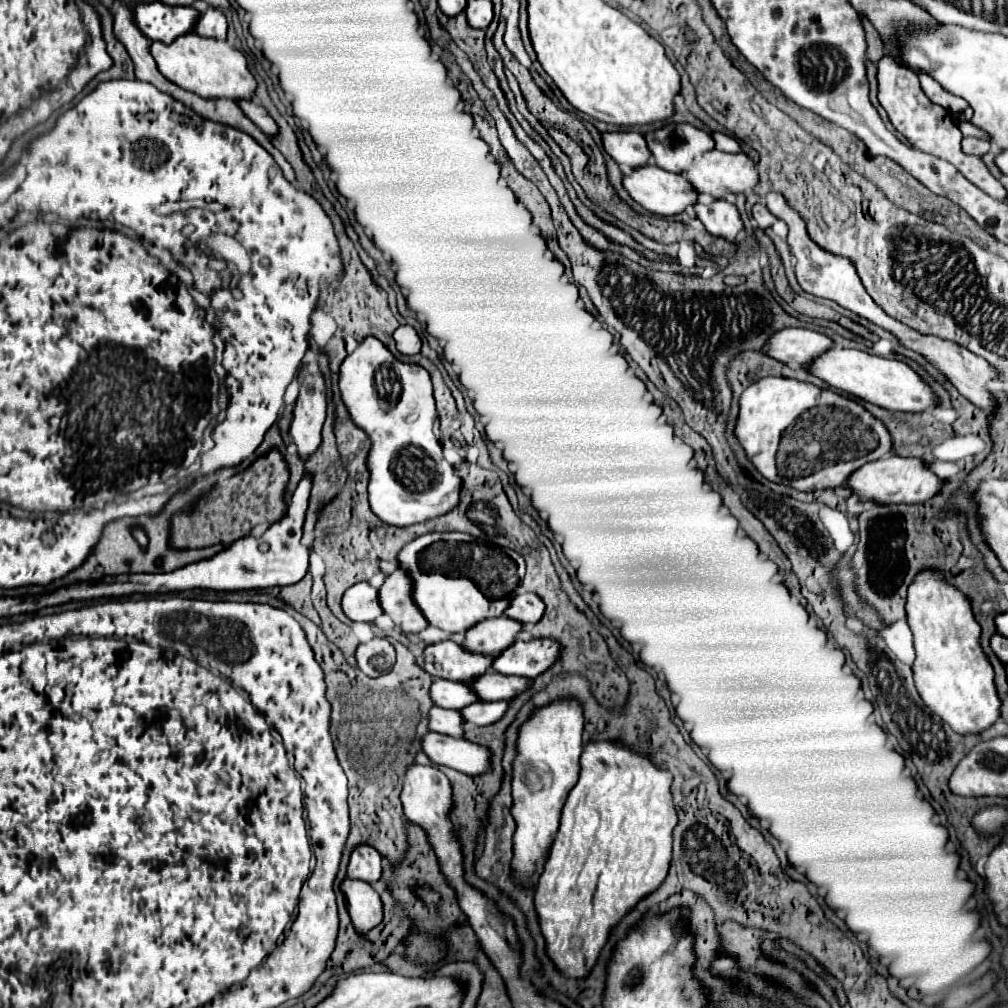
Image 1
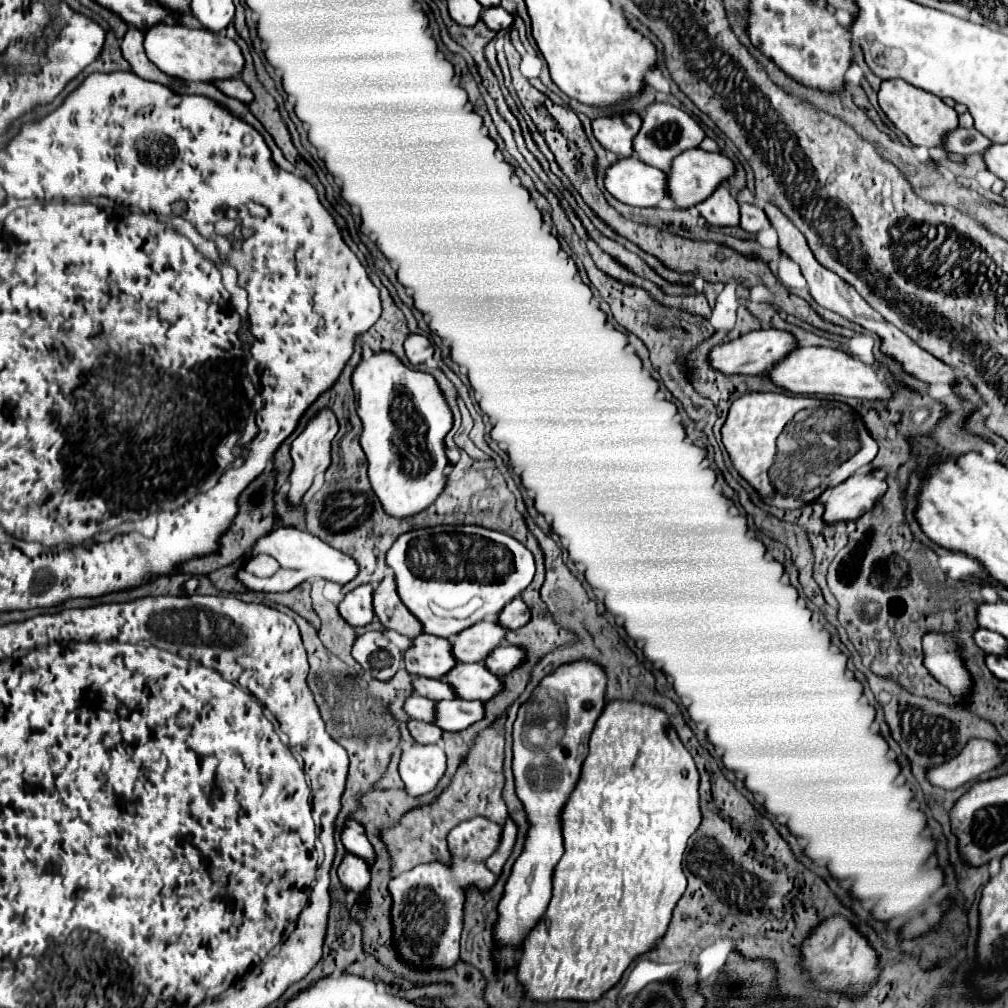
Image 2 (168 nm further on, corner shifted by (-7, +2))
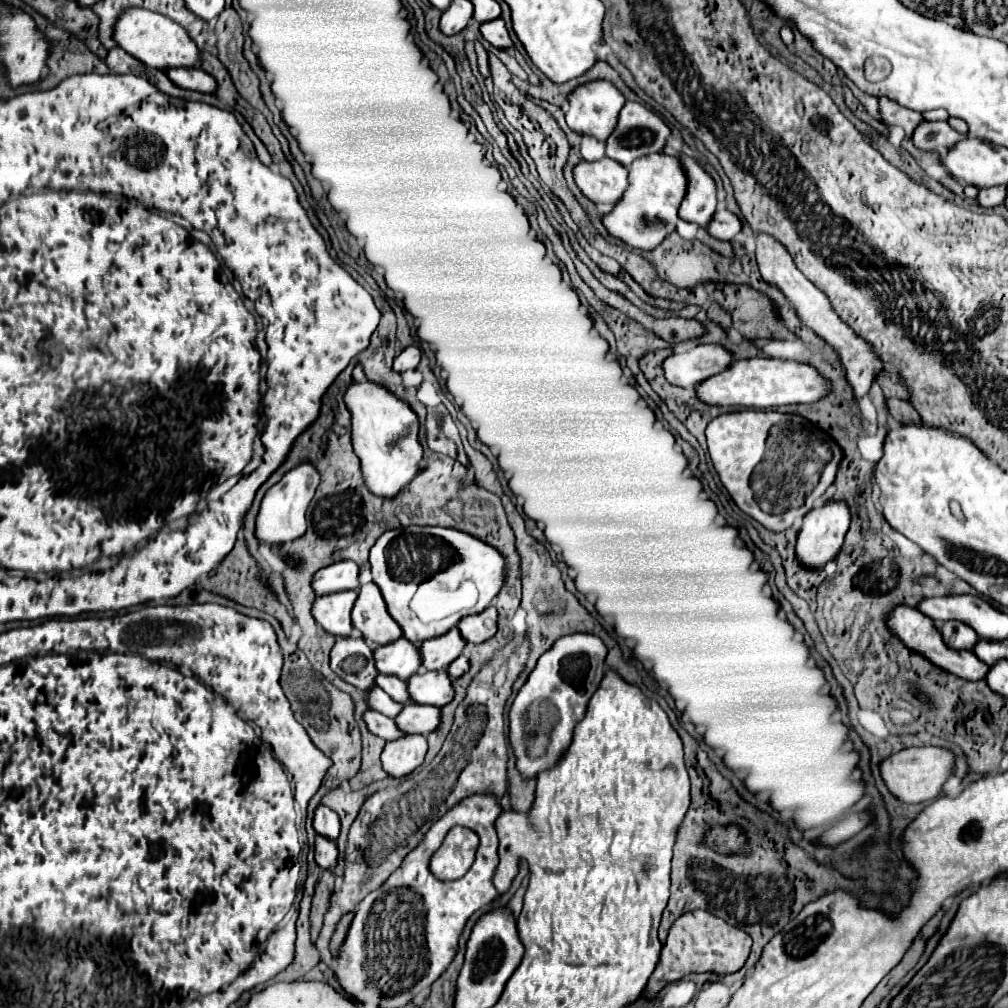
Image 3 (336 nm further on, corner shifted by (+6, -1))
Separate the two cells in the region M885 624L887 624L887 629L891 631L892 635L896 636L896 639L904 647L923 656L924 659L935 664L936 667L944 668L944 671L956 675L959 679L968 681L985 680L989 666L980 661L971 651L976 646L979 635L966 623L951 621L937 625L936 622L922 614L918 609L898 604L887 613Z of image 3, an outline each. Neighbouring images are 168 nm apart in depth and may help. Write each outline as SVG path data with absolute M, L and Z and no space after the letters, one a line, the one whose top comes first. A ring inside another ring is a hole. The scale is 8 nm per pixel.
M898 604L887 613L885 624L887 624L887 629L891 631L892 635L896 636L896 639L898 639L904 647L923 656L924 659L935 664L936 667L944 668L944 671L956 675L959 679L968 681L985 680L989 666L983 663L983 661L980 661L971 650L957 650L948 647L948 645L944 643L941 632L939 632L939 625L918 611L918 609Z
M945 622L939 625L944 643L957 650L972 650L976 646L979 635L972 627L961 622Z

